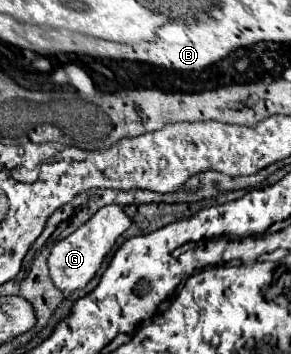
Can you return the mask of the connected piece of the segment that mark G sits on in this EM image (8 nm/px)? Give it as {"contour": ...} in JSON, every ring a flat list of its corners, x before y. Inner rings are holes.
{"contour":[[107,204,103,208,99,208,79,230,75,230,71,236,59,240,49,256,49,272,51,272,51,280,53,284,63,290,63,294,69,294,77,288,83,288,93,276,95,272,101,268,103,258,111,252,111,248,115,246,117,238,131,226,129,216,123,212,121,206,117,204],[99,222,103,222,103,228,97,228]]}

